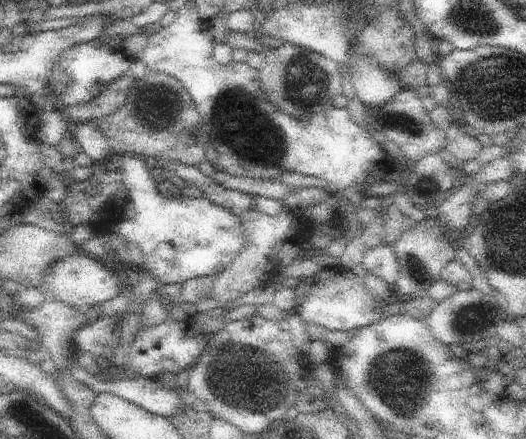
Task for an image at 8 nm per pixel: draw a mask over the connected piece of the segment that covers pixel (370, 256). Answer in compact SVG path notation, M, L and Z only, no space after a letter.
M385 242L378 244L365 253L362 265L367 271L386 280L391 287L395 286L400 268L394 247Z

